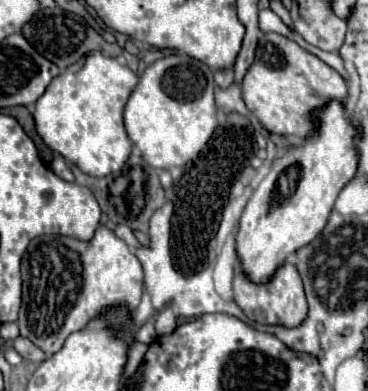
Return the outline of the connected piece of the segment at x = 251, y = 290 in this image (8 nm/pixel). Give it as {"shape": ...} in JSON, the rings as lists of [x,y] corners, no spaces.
{"shape":[[[235,260],[235,278],[233,278],[233,300],[243,308],[249,320],[259,324],[283,324],[283,326],[297,326],[297,322],[305,320],[307,302],[303,294],[303,284],[297,268],[289,262],[277,268],[273,278],[263,284],[255,284],[247,278],[241,268],[241,262]]]}

